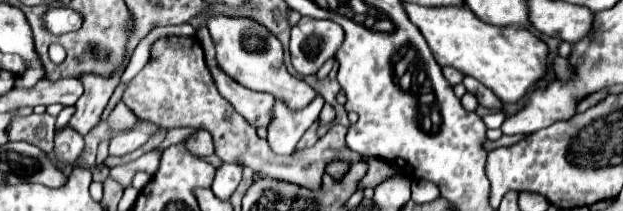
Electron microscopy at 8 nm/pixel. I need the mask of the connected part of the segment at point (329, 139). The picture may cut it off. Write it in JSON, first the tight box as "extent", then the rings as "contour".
{"extent":[122,35,360,189],"contour":[[[164,35],[158,37],[150,45],[150,59],[142,67],[142,71],[126,85],[122,101],[146,121],[154,125],[172,129],[172,127],[192,127],[192,129],[206,129],[214,139],[214,151],[222,161],[244,161],[258,175],[276,177],[282,181],[292,181],[310,189],[320,185],[324,175],[324,165],[330,159],[346,159],[346,161],[360,161],[360,155],[346,149],[346,127],[332,125],[330,131],[318,139],[318,143],[310,149],[294,151],[290,155],[276,155],[272,153],[266,139],[256,135],[256,129],[240,115],[224,97],[220,97],[216,85],[212,85],[212,77],[204,63],[204,51],[196,37],[184,35]]]}

